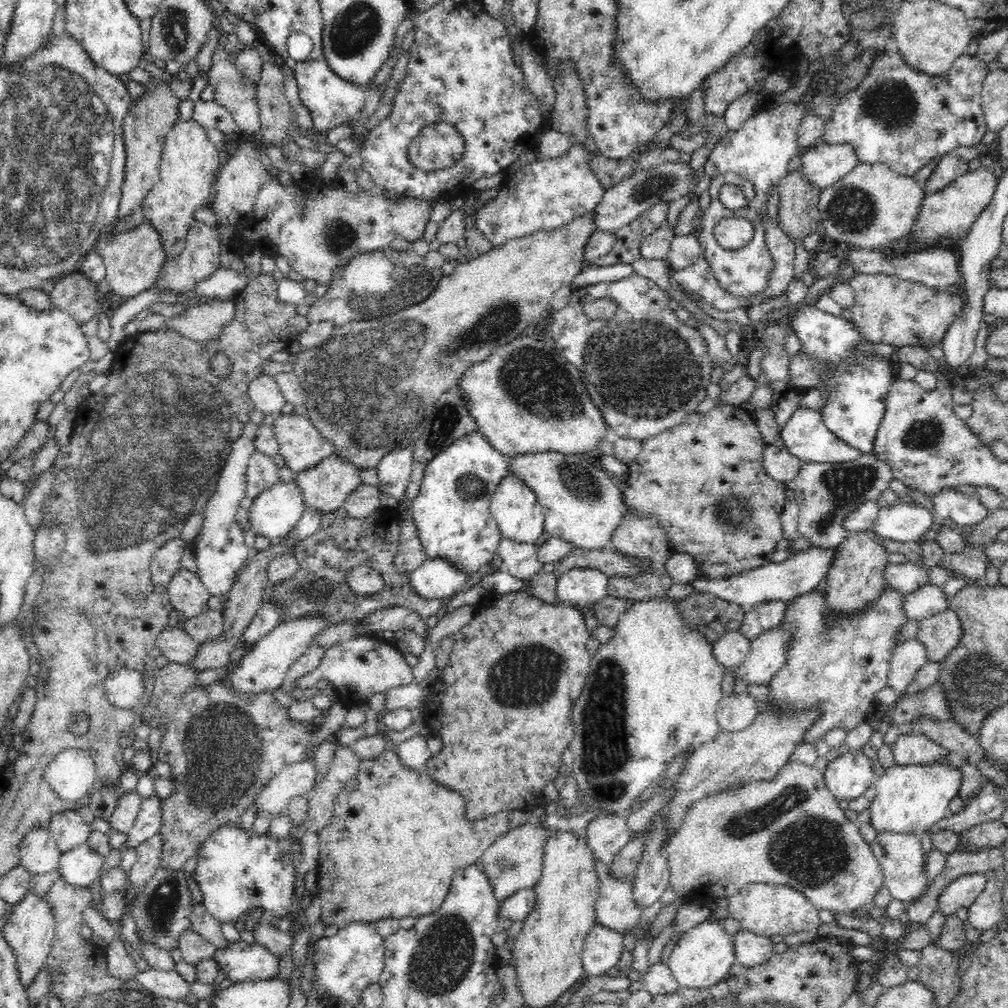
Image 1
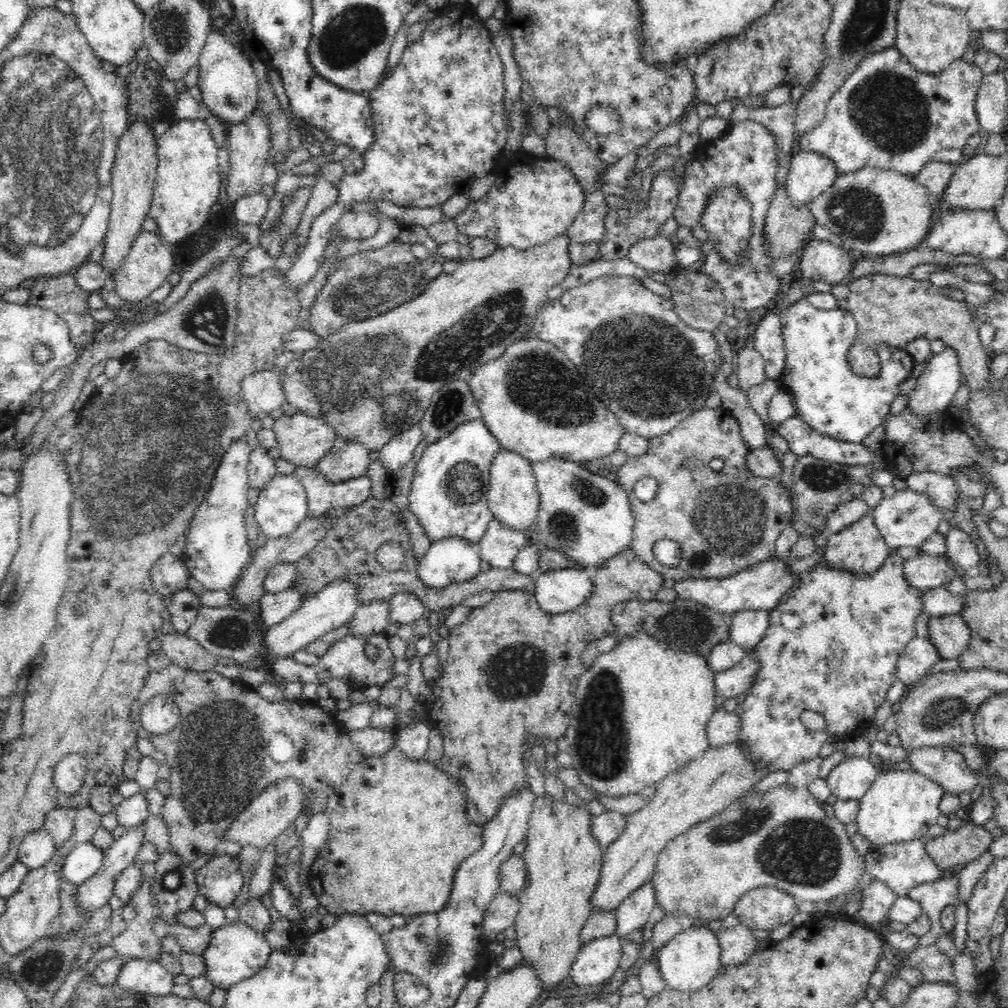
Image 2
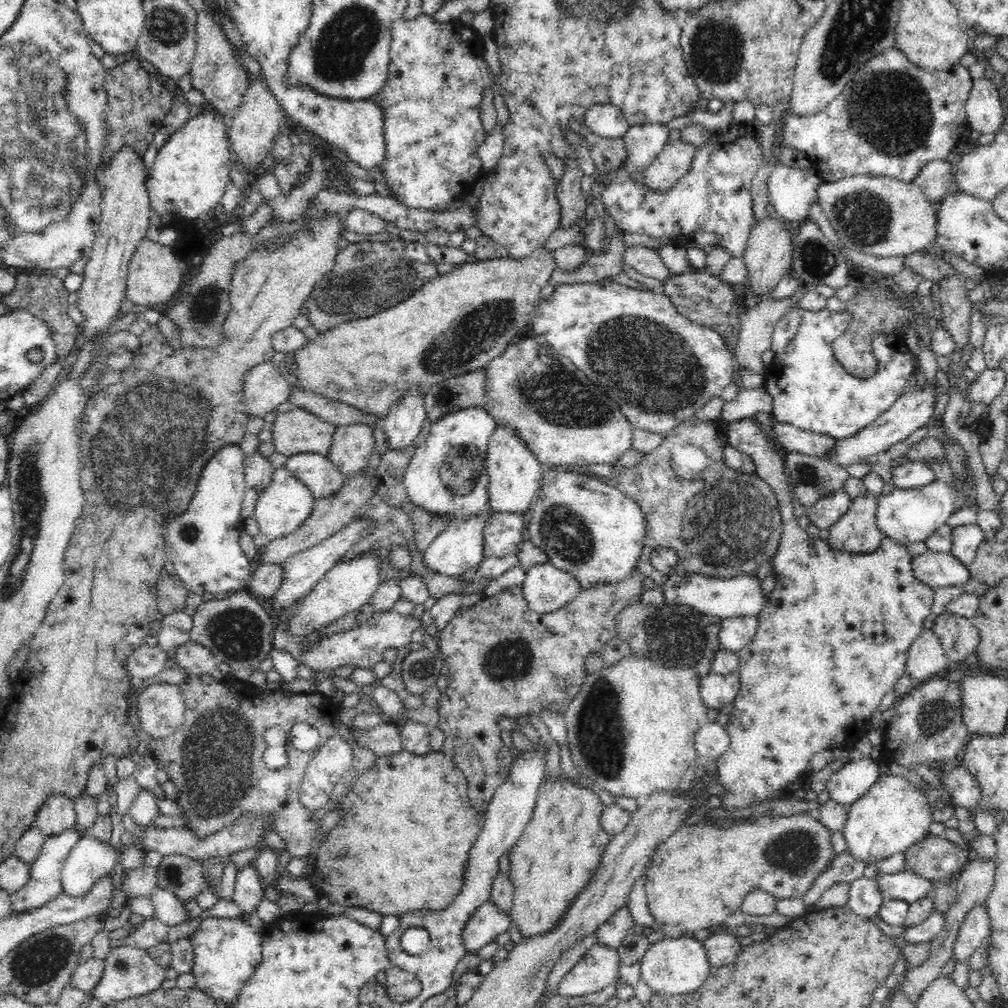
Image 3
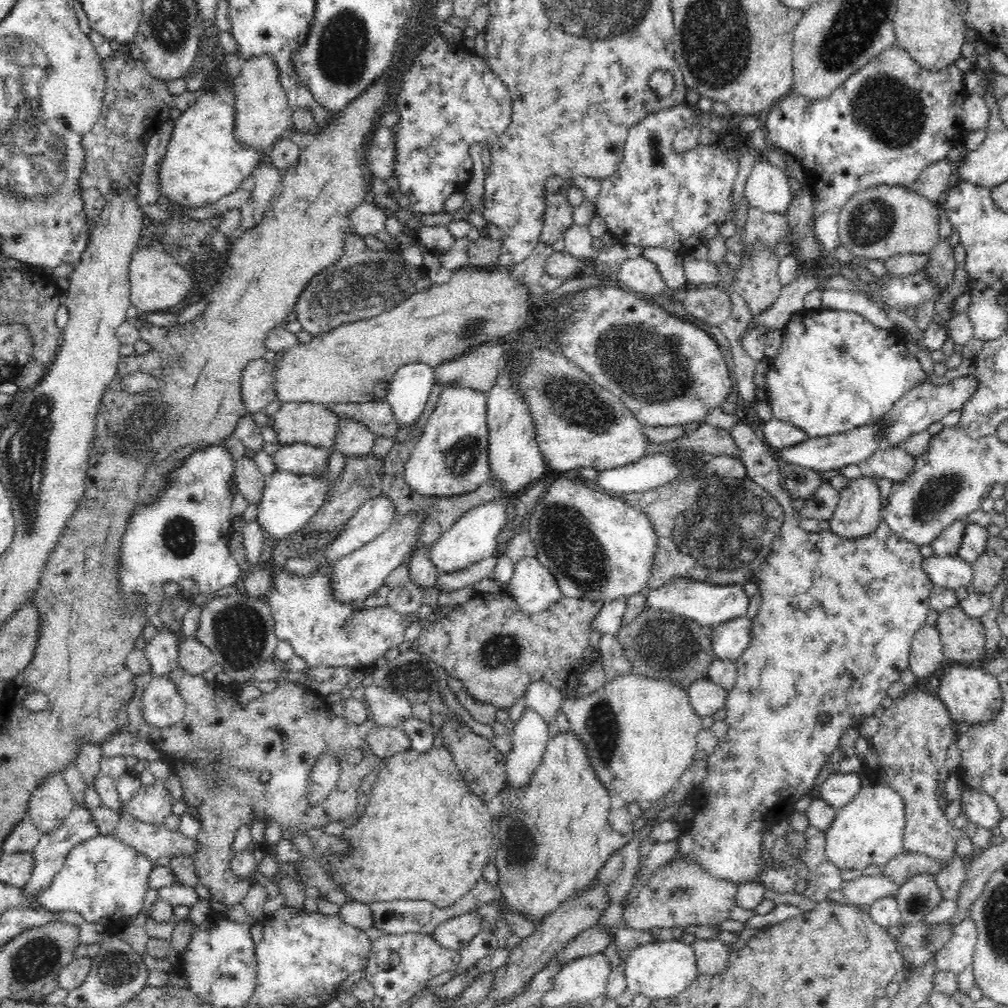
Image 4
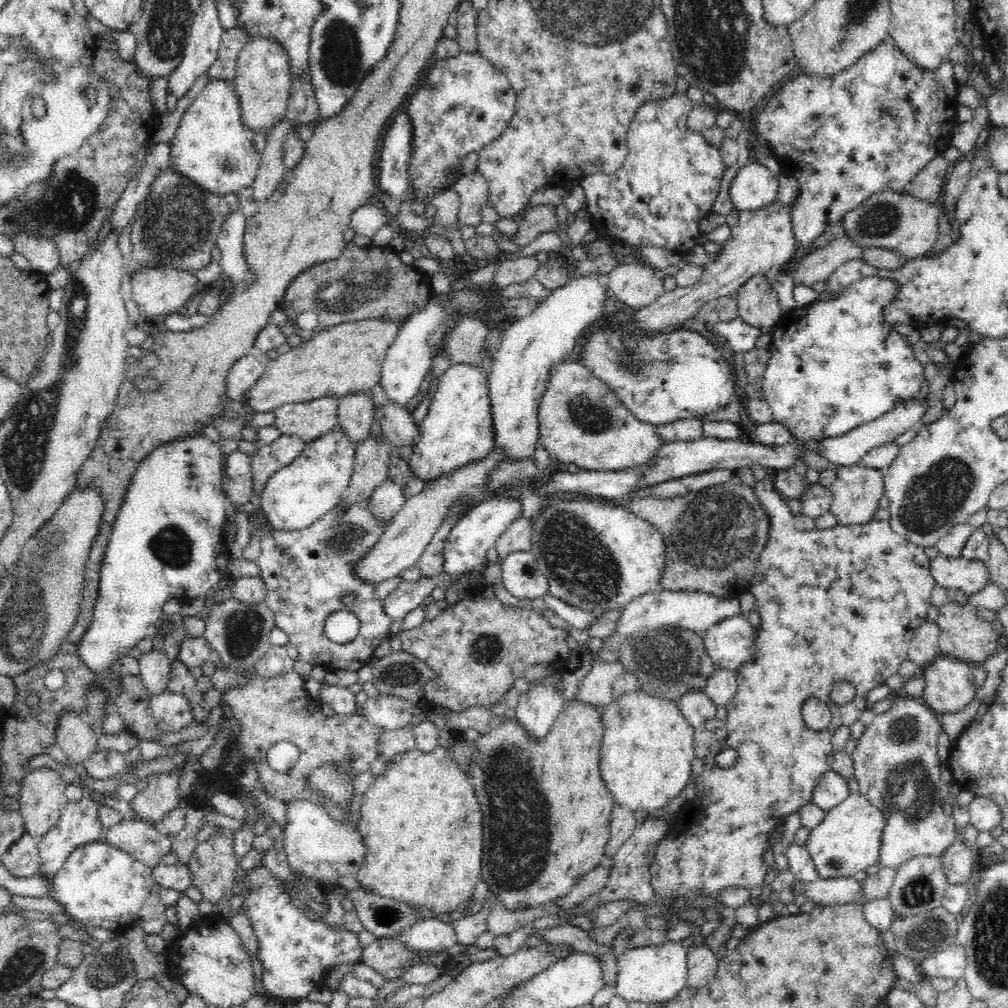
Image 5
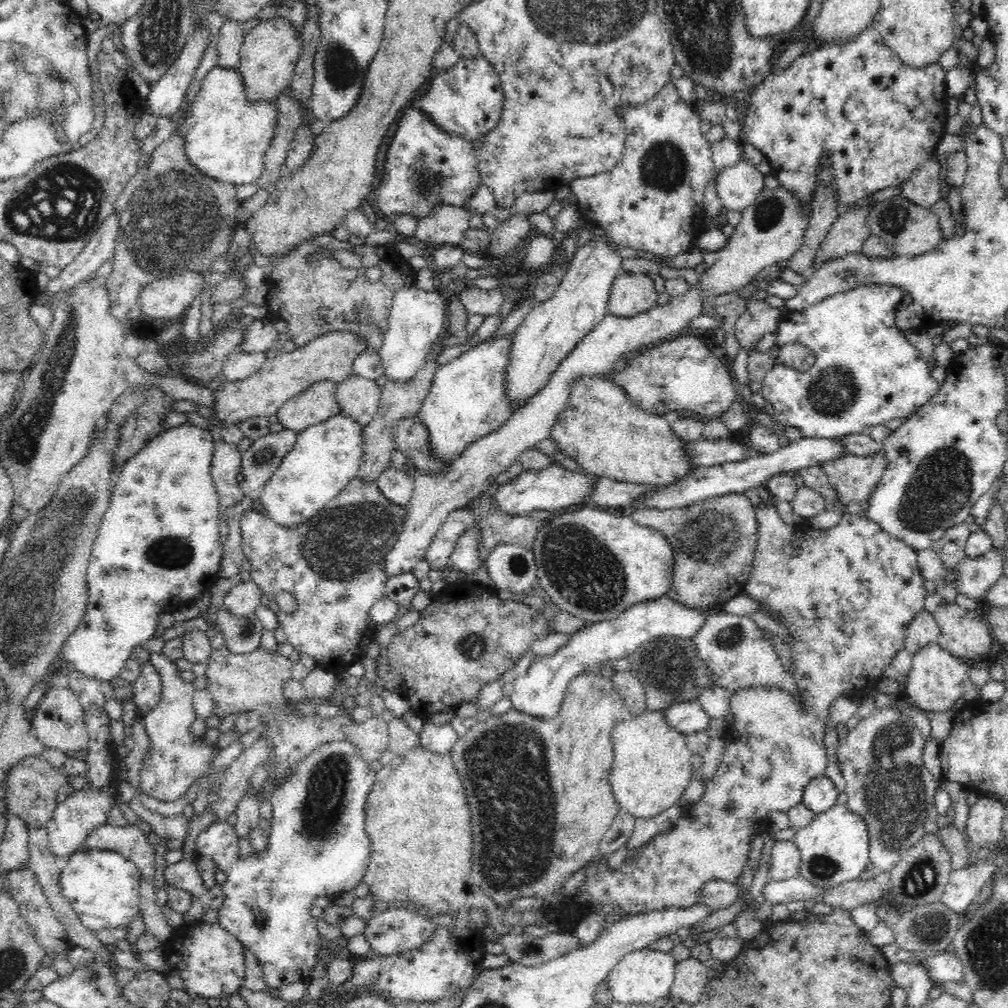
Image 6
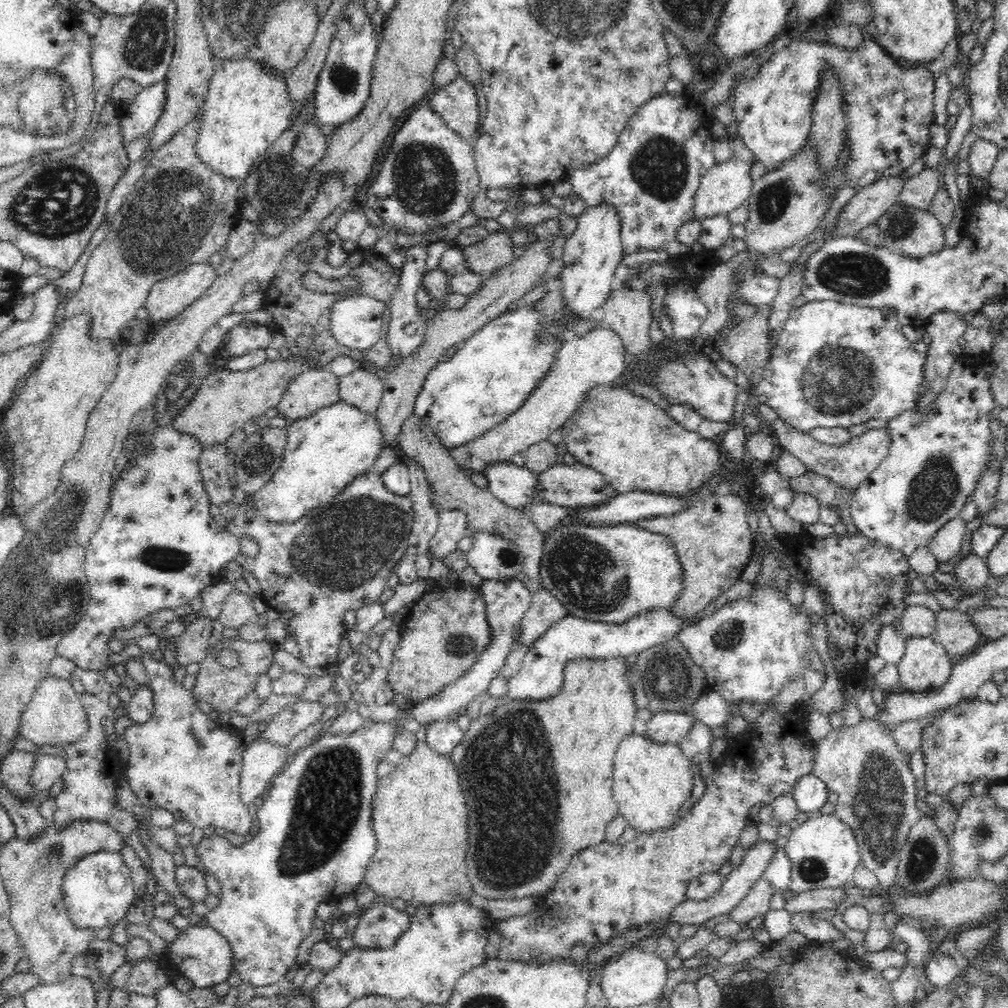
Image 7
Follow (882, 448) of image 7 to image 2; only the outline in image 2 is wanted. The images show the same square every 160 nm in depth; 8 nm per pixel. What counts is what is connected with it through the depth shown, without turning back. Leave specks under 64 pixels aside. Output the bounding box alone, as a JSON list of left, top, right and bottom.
[824,512,891,575]

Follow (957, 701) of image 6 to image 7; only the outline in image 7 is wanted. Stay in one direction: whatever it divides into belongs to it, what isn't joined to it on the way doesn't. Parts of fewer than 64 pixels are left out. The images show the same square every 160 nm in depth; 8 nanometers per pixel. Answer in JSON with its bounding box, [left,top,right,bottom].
[898,636,956,692]

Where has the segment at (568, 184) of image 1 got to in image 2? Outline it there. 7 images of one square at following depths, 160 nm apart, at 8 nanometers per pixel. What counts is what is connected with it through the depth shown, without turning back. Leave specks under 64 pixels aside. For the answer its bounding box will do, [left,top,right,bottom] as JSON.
[453,154,587,251]

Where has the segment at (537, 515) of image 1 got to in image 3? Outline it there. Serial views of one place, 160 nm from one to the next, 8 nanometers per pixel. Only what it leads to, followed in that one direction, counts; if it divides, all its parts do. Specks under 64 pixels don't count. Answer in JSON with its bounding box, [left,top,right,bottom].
[486,425,542,515]

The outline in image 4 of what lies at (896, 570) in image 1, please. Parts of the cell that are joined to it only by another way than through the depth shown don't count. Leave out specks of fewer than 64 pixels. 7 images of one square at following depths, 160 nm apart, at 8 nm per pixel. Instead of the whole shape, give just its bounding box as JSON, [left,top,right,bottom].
[922,555,974,590]

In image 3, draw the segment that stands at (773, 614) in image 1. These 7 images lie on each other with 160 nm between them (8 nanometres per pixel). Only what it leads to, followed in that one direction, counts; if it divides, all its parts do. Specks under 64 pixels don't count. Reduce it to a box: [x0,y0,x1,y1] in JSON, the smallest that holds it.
[719,616,758,652]

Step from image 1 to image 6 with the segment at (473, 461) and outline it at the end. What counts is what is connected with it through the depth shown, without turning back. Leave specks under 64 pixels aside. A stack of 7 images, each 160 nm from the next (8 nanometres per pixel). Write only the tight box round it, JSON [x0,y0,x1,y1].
[417,335,512,463]

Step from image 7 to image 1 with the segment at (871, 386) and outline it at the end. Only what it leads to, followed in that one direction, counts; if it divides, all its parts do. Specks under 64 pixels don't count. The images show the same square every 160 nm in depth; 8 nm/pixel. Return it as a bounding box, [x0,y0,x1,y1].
[785,278,897,455]

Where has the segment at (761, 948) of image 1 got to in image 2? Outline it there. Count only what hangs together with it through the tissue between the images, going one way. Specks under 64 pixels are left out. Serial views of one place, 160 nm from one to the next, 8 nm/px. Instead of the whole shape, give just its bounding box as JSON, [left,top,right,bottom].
[718,925,757,966]

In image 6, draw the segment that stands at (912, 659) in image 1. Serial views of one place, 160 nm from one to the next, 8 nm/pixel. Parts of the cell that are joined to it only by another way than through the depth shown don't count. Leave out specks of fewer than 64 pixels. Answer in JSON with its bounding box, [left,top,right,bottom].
[905,609,941,654]

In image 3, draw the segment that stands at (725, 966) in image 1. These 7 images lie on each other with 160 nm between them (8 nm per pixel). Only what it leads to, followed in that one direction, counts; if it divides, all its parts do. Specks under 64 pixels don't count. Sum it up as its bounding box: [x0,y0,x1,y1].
[641,937,710,994]

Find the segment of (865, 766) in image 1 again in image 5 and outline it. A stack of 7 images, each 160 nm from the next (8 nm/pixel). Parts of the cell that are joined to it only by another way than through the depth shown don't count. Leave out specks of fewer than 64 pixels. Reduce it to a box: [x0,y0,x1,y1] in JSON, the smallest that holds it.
[811,769,849,811]

